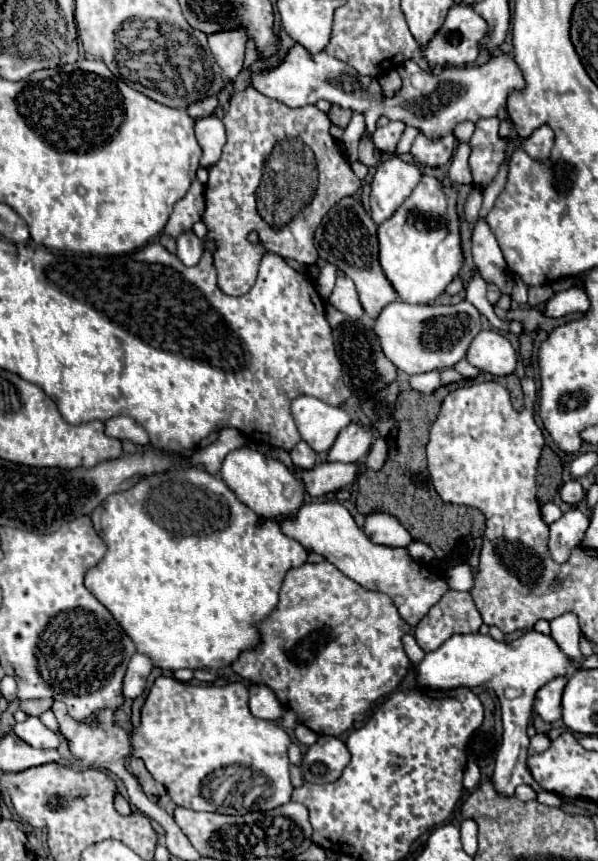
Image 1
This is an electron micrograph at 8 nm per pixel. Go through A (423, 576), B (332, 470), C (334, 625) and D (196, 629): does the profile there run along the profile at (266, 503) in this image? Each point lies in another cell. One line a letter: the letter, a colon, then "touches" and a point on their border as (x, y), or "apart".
A: touches (294, 514)
B: touches (302, 483)
C: apart
D: touches (243, 502)

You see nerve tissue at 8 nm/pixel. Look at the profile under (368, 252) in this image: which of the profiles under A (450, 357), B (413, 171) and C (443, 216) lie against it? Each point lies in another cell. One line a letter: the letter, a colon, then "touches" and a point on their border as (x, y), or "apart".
A: touches (383, 308)
B: touches (372, 218)
C: touches (381, 265)

